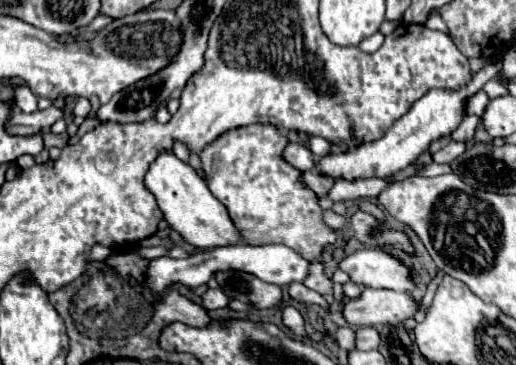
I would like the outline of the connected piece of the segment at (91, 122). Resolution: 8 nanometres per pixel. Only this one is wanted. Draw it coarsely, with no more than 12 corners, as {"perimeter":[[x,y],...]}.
{"perimeter":[[96,112],[89,113],[78,127],[69,137],[68,145],[76,144],[84,134],[94,129],[100,120]]}

